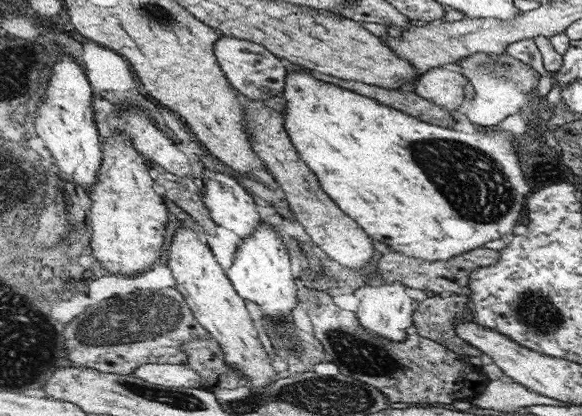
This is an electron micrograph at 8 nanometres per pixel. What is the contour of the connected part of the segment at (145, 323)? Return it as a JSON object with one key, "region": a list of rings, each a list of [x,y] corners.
{"region":[[[156,265],[137,277],[123,275],[103,276],[89,284],[88,296],[97,301],[80,315],[74,317],[67,329],[67,353],[77,367],[87,366],[99,371],[135,374],[145,364],[185,364],[187,354],[181,350],[183,343],[207,339],[210,333],[195,319],[184,297],[176,289],[176,279],[168,265]]]}

